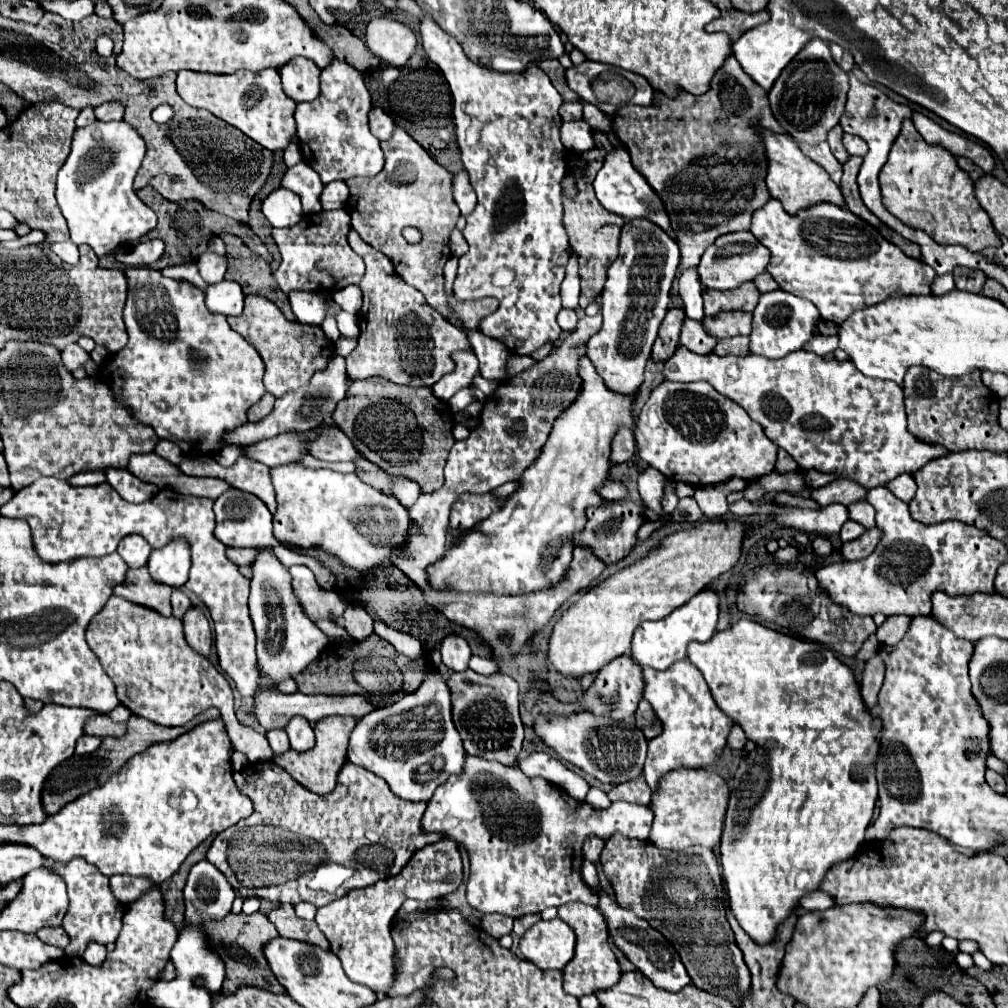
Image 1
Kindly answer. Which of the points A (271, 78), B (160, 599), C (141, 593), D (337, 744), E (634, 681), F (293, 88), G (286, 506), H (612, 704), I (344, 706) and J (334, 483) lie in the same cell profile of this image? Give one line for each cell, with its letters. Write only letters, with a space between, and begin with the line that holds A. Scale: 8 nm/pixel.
A
B C
D
E H
F
G J
I

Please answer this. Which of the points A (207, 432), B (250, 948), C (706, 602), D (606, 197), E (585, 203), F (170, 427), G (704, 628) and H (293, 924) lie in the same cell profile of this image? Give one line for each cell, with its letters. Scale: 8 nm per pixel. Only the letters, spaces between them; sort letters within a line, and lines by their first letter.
A F
B
C G
D
E
H

